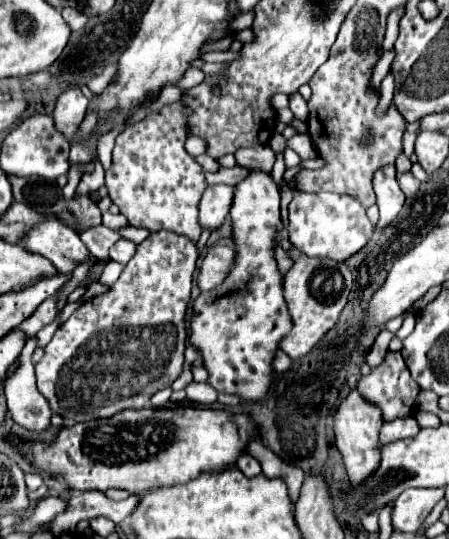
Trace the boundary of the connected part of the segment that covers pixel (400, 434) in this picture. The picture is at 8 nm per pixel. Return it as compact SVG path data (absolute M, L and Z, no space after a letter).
M412 416L398 418L398 420L382 424L382 428L380 428L380 442L384 442L384 444L396 442L396 440L402 440L402 438L416 436L418 432L420 432L420 428L418 428L418 424L416 424L416 420Z

